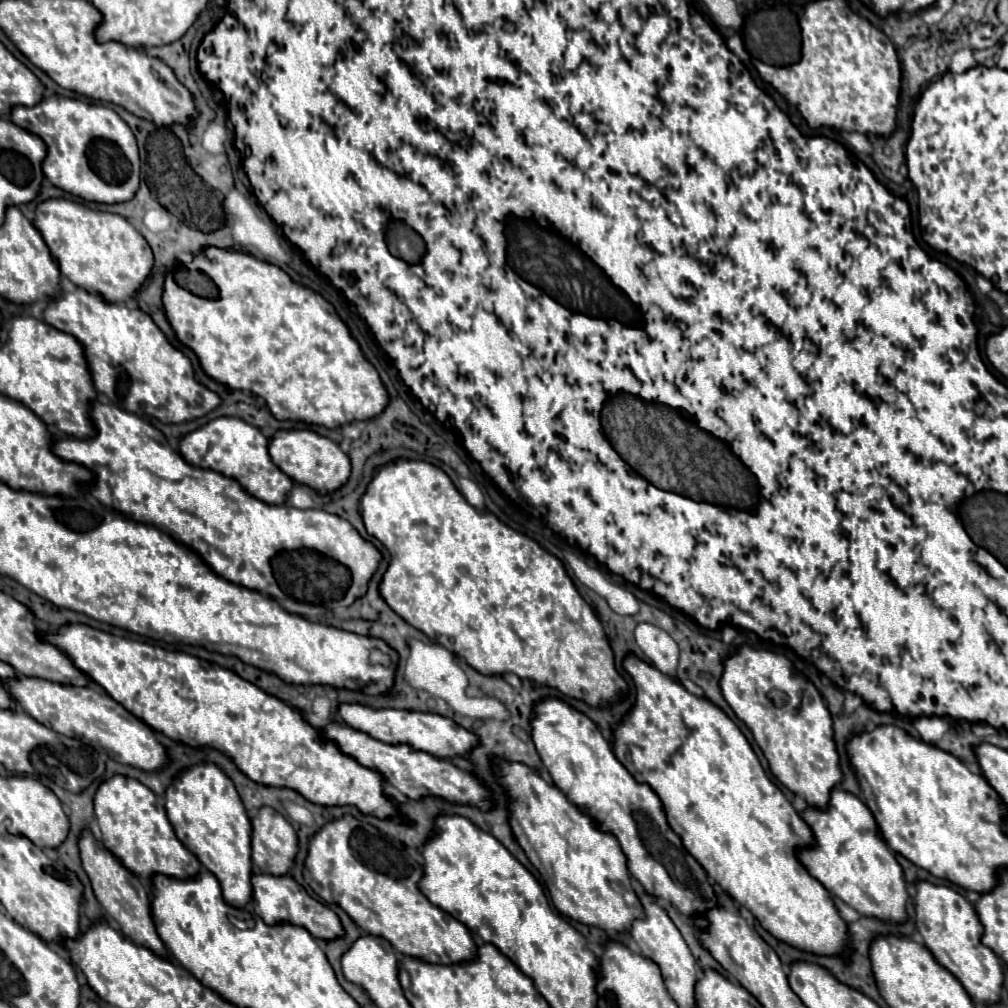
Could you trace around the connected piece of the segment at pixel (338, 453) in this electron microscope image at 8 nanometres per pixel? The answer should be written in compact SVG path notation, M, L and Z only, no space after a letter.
M280 430L270 440L270 456L274 464L288 474L294 482L310 486L318 494L332 494L340 486L344 486L350 478L352 466L346 452L340 450L340 446L316 432L310 430Z

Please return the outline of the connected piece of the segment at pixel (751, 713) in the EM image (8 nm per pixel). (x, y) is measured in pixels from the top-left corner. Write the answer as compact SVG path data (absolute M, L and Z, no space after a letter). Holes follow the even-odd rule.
M742 646L724 664L720 688L734 714L748 726L764 752L770 772L810 806L828 808L830 792L842 782L842 768L834 742L832 716L816 686L800 676L786 656ZM770 690L784 692L788 698L786 704L774 706L768 698Z

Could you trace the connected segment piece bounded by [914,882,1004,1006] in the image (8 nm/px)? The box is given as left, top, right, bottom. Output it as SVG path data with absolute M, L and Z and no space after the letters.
M930 882L916 884L916 926L922 934L926 948L934 954L938 964L942 964L970 994L976 1004L996 1004L1002 998L1002 984L1004 984L1004 970L1002 960L994 954L992 948L982 944L984 928L976 916L972 904L954 892L948 886L934 886Z

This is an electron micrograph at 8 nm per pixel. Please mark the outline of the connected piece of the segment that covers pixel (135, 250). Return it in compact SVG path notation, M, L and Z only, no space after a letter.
M46 200L38 204L36 208L36 228L44 236L44 242L48 244L52 256L60 262L60 270L66 278L70 278L76 286L84 288L90 294L100 296L104 302L128 302L136 296L140 286L146 282L154 268L154 254L146 238L122 216L110 214L110 212L98 212L90 210L84 204L72 202L72 200Z

